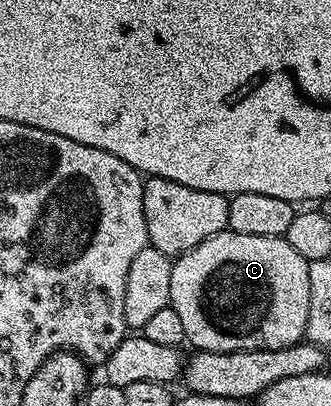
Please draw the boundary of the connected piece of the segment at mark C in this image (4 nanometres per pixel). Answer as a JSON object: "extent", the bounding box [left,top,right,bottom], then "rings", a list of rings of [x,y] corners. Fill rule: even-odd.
{"extent":[169,231,311,352],"rings":[[[223,231],[199,242],[191,250],[187,250],[182,256],[173,260],[173,269],[171,270],[171,294],[169,295],[169,304],[179,314],[179,319],[183,322],[186,341],[194,349],[203,352],[246,352],[247,350],[279,350],[292,344],[300,344],[305,340],[305,331],[307,330],[307,310],[311,302],[311,278],[309,277],[310,261],[303,258],[288,244],[284,238],[276,236],[275,238],[259,238],[259,234],[239,234],[238,232]]]}

